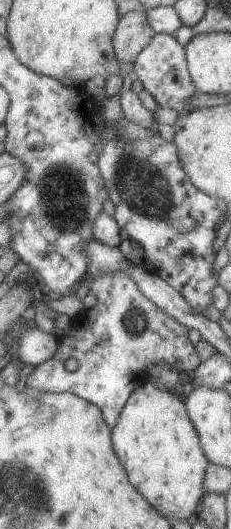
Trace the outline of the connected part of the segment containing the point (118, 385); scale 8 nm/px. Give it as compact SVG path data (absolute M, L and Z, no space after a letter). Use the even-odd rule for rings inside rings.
M107 272L107 274L97 274L95 278L89 277L86 282L89 282L89 294L93 294L98 302L92 308L85 310L87 320L78 319L77 322L73 322L77 326L73 330L76 335L59 338L59 350L55 352L55 356L35 367L35 370L27 376L26 386L35 388L39 392L76 394L79 398L98 406L105 422L113 428L137 383L146 379L151 364L165 362L171 368L188 376L201 364L201 361L195 345L188 337L189 329L145 296L129 274ZM73 359L79 364L74 371L68 367L68 362Z

